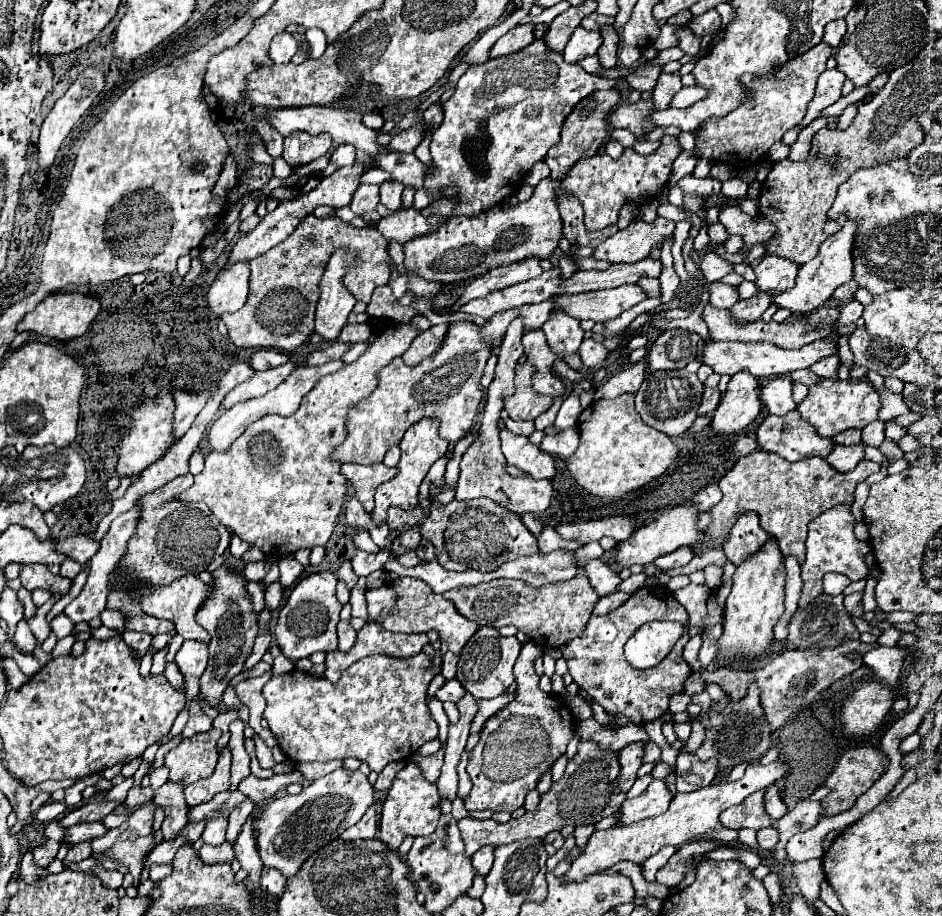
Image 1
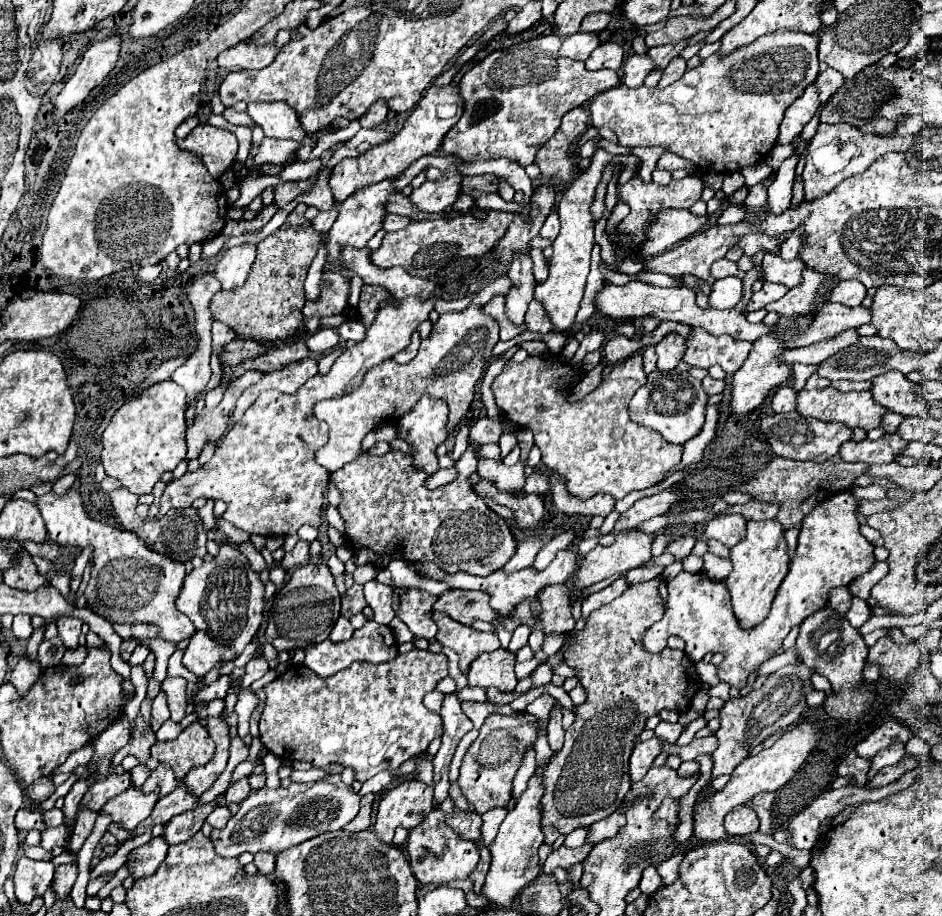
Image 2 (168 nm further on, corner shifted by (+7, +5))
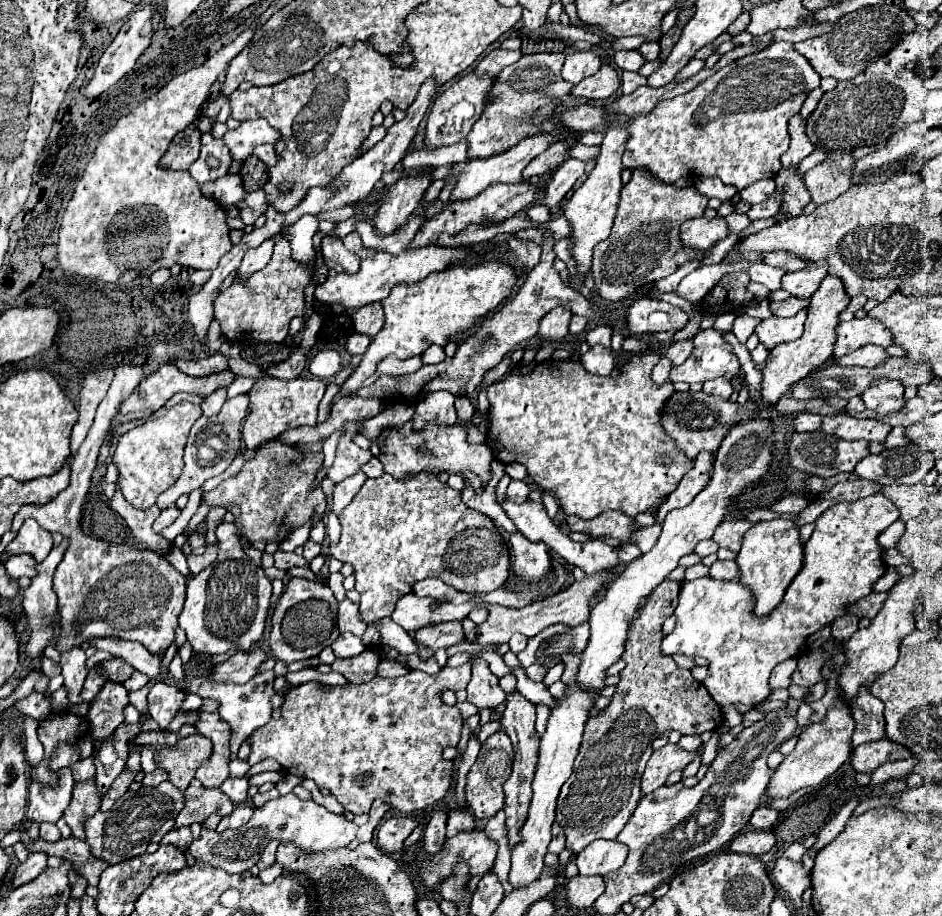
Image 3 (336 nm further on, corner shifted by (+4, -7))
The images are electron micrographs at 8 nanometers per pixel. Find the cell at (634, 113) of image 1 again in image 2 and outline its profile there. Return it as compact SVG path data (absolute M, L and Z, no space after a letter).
M781 30L769 36L761 36L761 40L755 40L745 48L737 48L737 52L731 52L729 56L713 54L705 58L701 66L687 70L681 80L663 90L647 86L633 90L621 84L601 92L589 102L591 124L597 128L611 128L617 134L621 146L661 146L707 172L731 174L743 166L761 162L769 154L769 150L777 144L783 112L803 94L803 90L817 78L817 74L817 36Z

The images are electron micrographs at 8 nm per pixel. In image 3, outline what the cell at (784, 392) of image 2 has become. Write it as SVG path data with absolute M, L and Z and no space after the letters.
M798 412L798 414L794 414L792 424L794 424L794 430L798 430L798 432L814 432L820 428L820 420L822 420L820 414Z

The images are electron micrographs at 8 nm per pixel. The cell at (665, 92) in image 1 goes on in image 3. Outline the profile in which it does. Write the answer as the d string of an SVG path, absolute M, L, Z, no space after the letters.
M690 60L686 66L684 66L684 70L682 72L678 72L678 76L676 76L676 80L680 80L680 82L684 82L686 78L692 78L694 74L698 74L700 70L704 68L704 60Z

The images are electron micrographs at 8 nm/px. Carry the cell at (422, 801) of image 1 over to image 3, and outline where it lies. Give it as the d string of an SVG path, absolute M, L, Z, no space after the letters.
M392 816L378 828L378 846L384 852L398 852L402 842L412 834L420 822L412 816Z

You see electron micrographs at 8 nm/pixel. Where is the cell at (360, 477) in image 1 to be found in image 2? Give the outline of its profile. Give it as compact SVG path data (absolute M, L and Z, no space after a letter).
M467 450L457 462L459 478L447 486L439 486L435 490L429 490L425 486L425 480L429 474L413 468L413 456L403 452L387 452L383 456L369 456L361 454L357 460L345 464L341 470L331 474L331 480L337 484L341 492L341 502L337 506L343 522L345 522L345 536L355 552L355 564L365 566L373 564L377 568L385 568L391 560L405 560L405 562L433 562L443 572L469 572L473 576L489 576L489 572L495 572L503 568L511 556L515 554L515 538L507 526L507 522L497 516L493 510L487 508L487 504L475 496L473 488L469 486L467 478L477 468L475 454Z

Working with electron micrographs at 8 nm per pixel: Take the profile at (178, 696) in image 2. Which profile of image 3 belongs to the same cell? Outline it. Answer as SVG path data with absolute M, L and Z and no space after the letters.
M166 682L156 684L148 694L148 708L150 716L160 724L160 728L168 728L176 712L180 710L186 694L178 690L176 686L170 686Z

